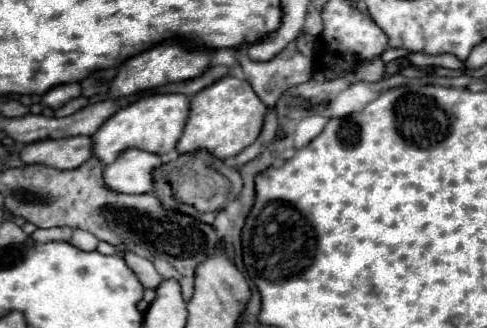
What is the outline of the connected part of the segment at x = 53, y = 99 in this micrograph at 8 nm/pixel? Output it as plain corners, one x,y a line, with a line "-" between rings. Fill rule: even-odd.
73,82
73,84
61,84
57,88
51,88
47,94
43,94
41,104
57,110
63,104
67,104
69,100
77,98
77,96
81,96
81,84
77,84
77,82

